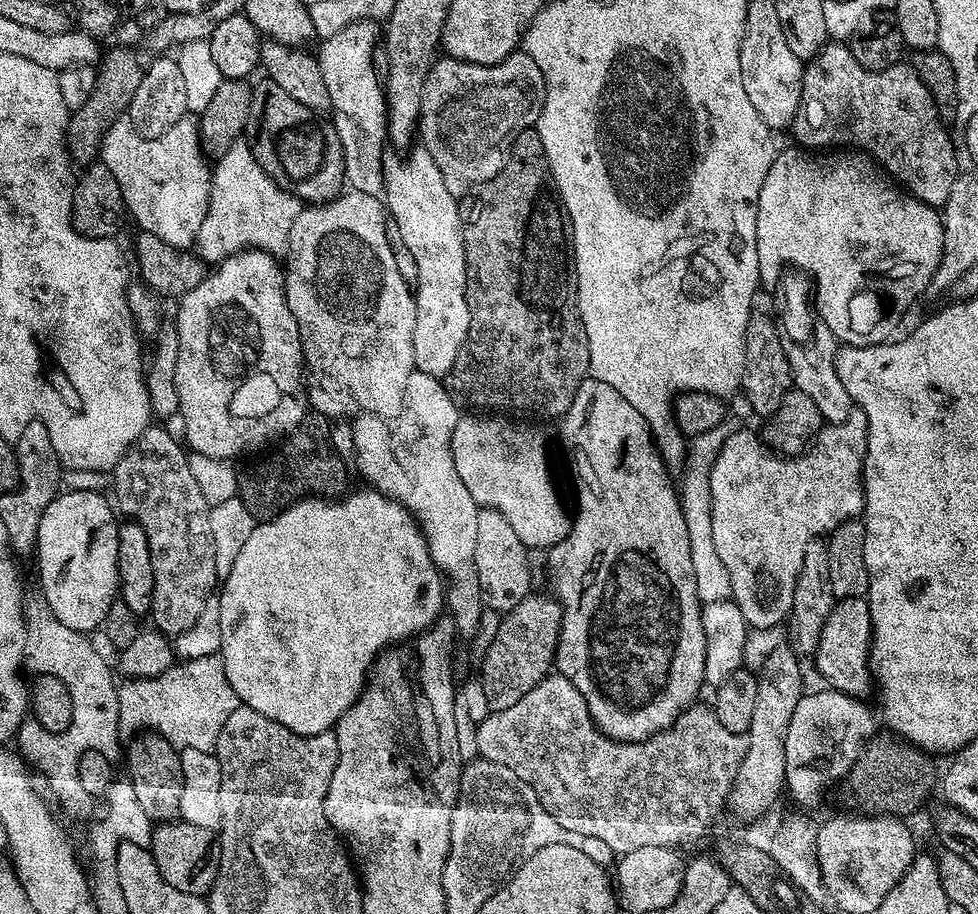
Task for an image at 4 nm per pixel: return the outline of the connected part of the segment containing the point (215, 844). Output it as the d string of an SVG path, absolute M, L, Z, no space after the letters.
M160 822L155 825L150 851L162 878L166 878L166 882L170 882L174 890L207 897L208 891L214 886L214 878L218 874L220 861L220 841L216 832L206 830L206 826L190 826L183 822Z

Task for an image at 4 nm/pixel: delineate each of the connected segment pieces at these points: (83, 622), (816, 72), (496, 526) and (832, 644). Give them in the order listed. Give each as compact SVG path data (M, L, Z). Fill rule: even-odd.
M87 488L61 491L50 502L38 525L34 561L36 560L36 568L40 571L39 591L46 602L50 602L50 610L54 610L54 618L58 618L62 626L70 626L70 630L85 634L92 634L95 628L97 631L103 625L110 606L118 598L120 587L116 561L120 524L116 520L117 513L113 505L110 500L108 505L106 497L107 495L99 492L90 492Z
M829 42L814 59L804 65L802 102L798 102L798 114L794 114L790 135L805 150L832 150L837 146L851 146L859 150L871 156L911 196L940 210L950 198L950 190L954 190L954 182L962 171L961 157L958 155L957 145L956 148L952 145L948 128L949 125L936 109L930 90L926 90L926 82L918 78L911 63L901 62L881 72L866 70L866 66L862 66L858 58L854 58L847 43Z
M481 508L478 514L478 541L475 547L475 569L481 601L492 612L503 614L518 606L522 599L531 595L532 568L530 566L529 549L518 538L513 526L500 511L493 508Z
M863 596L837 599L830 618L826 618L826 626L822 626L822 634L816 647L814 663L817 674L828 683L825 685L833 692L844 692L857 698L867 697L867 692L874 688L870 667L871 651L872 623L867 599Z

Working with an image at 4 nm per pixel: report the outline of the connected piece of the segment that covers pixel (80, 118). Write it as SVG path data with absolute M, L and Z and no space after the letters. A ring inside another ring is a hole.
M112 48L108 57L99 61L94 78L94 90L82 106L71 113L66 130L68 154L76 166L87 166L97 163L103 136L120 116L125 115L130 106L130 98L138 91L138 82L142 82L145 65L128 48Z

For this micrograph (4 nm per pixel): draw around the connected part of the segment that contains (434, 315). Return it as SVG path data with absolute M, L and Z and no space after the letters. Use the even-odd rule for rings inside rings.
M423 146L413 147L405 156L408 156L405 160L399 160L392 154L385 155L383 191L386 193L386 208L390 213L390 219L398 222L402 240L406 242L407 249L414 254L414 259L418 264L418 276L414 281L416 298L414 362L416 371L444 378L454 366L454 358L458 358L458 350L462 350L462 342L467 338L470 330L462 208L456 205L459 204L457 197L452 196L450 190L446 190L446 182L442 182L442 170L438 170L434 158L430 158L430 154Z

